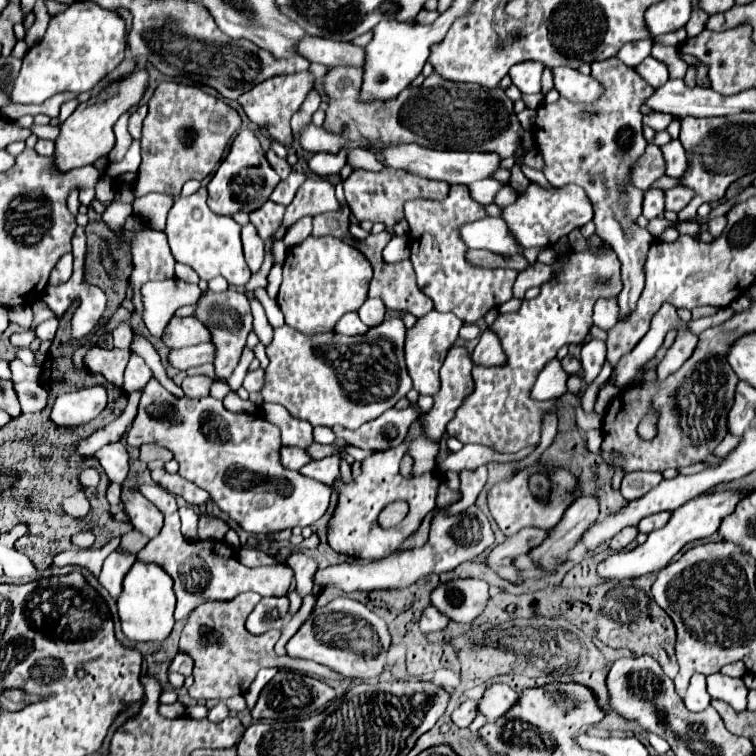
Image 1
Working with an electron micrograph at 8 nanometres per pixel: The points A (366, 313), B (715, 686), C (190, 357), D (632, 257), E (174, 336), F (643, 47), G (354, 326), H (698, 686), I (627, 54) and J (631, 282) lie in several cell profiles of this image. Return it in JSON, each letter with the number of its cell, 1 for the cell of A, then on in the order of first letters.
{"A":1,"B":2,"C":3,"D":4,"E":5,"F":6,"G":7,"H":8,"I":6,"J":4}

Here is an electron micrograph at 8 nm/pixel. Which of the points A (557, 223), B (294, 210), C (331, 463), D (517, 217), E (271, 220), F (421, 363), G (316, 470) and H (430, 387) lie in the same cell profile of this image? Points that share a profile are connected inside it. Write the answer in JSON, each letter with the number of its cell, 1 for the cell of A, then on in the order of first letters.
{"A":1,"B":2,"C":3,"D":1,"E":4,"F":5,"G":3,"H":5}

